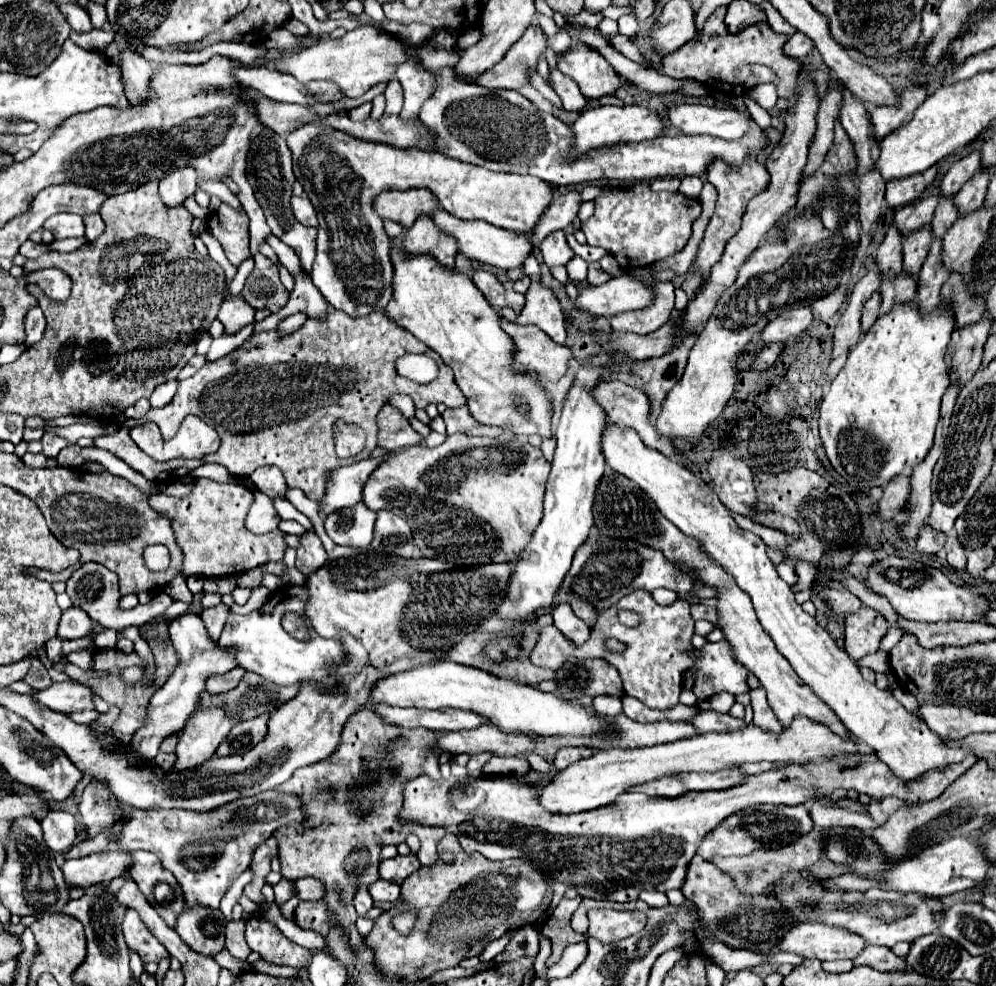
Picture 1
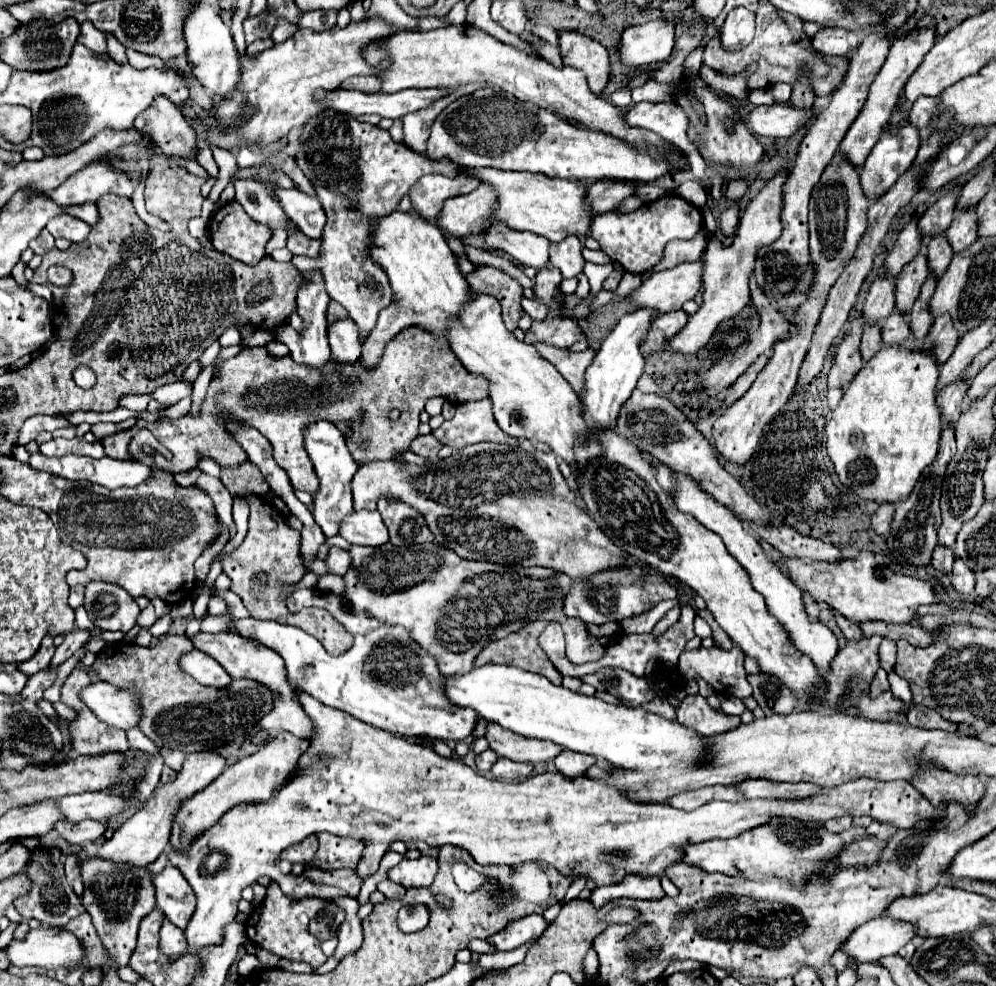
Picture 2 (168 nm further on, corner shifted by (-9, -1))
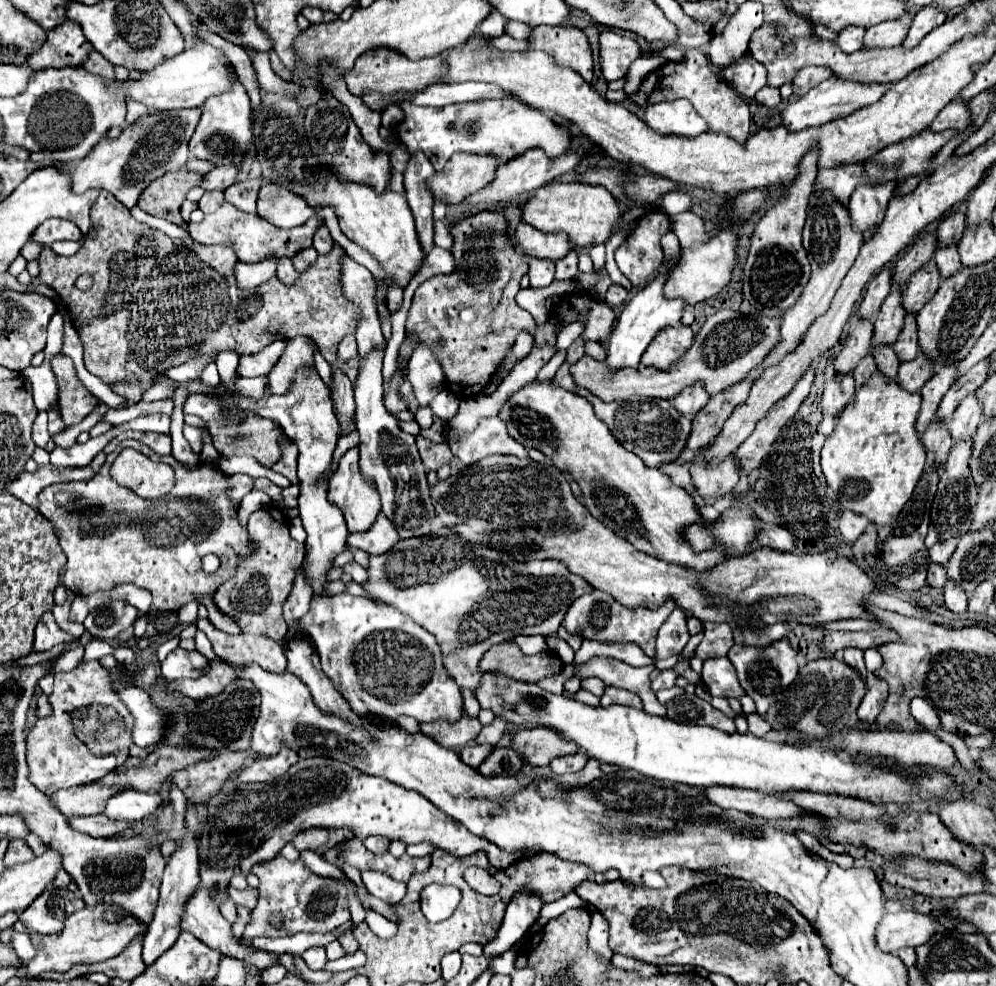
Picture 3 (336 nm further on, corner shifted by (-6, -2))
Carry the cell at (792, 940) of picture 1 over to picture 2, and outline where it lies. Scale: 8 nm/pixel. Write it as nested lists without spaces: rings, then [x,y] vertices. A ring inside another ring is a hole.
[[[878,916],[866,926],[860,926],[850,936],[850,942],[842,946],[852,958],[862,962],[878,962],[884,956],[898,954],[916,936],[916,926],[904,920],[894,920],[888,916]]]

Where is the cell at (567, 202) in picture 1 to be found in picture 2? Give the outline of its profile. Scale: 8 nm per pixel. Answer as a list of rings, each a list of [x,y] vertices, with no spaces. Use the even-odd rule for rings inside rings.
[[[602,180],[594,182],[588,188],[588,202],[592,204],[594,212],[612,212],[618,210],[620,202],[634,196],[634,184],[624,184],[618,180]]]

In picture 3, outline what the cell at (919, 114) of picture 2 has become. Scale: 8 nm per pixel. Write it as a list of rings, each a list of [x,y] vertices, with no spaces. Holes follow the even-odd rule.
[[[951,101],[949,105],[943,107],[943,111],[937,115],[937,119],[933,119],[931,127],[933,131],[945,131],[945,129],[957,129],[963,131],[971,125],[971,117],[967,117],[967,105],[965,103],[957,103]]]

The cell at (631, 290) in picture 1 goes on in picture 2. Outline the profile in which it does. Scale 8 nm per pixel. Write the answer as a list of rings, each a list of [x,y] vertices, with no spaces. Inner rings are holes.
[[[704,260],[682,262],[674,268],[652,274],[638,290],[632,292],[630,302],[634,306],[654,306],[656,310],[672,312],[680,310],[686,300],[694,300],[702,288]]]

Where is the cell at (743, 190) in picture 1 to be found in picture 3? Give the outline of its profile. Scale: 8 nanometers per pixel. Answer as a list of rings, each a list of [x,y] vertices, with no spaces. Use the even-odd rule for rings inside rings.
[[[689,49],[681,61],[677,61],[677,63],[667,61],[657,71],[653,71],[651,77],[647,75],[643,79],[641,87],[639,87],[639,93],[633,95],[631,99],[637,105],[647,107],[649,103],[675,101],[679,97],[691,101],[695,111],[699,115],[703,115],[703,119],[707,119],[707,127],[709,127],[707,131],[709,133],[725,133],[727,137],[735,139],[737,143],[747,143],[747,139],[749,139],[749,123],[751,123],[749,105],[741,99],[741,95],[737,91],[733,91],[721,79],[721,75],[717,71],[713,71],[713,65],[709,63],[707,55],[703,55],[699,49]]]

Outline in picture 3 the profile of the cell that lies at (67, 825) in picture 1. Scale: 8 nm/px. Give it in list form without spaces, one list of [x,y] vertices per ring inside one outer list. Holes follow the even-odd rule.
[[[93,815],[93,817],[71,817],[69,819],[71,829],[83,831],[91,837],[109,837],[119,831],[123,831],[129,823],[127,821],[111,821],[105,815]]]

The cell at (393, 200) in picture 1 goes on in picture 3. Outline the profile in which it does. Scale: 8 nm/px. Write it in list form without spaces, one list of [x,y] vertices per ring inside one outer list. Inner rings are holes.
[[[455,153],[443,167],[443,171],[427,179],[427,189],[435,201],[445,205],[457,205],[467,195],[483,189],[495,177],[497,161],[487,155]]]

